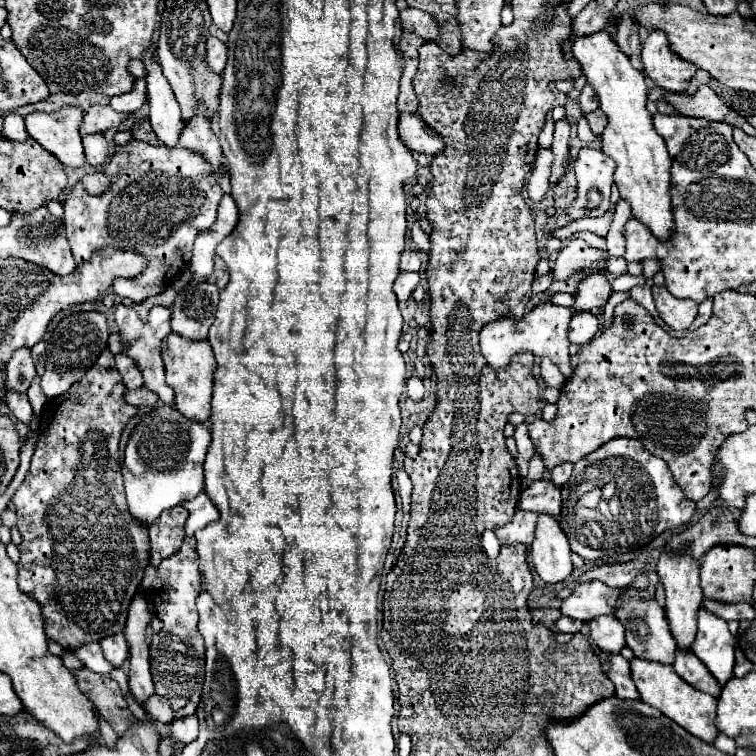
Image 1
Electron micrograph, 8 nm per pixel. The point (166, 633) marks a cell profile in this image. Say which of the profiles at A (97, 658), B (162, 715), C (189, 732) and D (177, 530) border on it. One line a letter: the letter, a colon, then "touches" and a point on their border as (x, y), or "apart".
A: apart
B: touches (167, 701)
C: touches (184, 716)
D: touches (172, 553)

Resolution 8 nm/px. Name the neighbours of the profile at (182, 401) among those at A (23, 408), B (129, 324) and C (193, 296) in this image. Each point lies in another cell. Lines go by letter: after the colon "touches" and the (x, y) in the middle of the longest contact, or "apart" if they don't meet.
A: apart
B: touches (164, 369)
C: touches (188, 337)

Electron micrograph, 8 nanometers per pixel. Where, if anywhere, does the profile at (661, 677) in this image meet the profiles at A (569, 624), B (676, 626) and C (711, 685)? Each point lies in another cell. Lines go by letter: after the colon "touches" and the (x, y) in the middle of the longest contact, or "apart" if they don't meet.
A: apart
B: apart
C: touches (692, 685)

